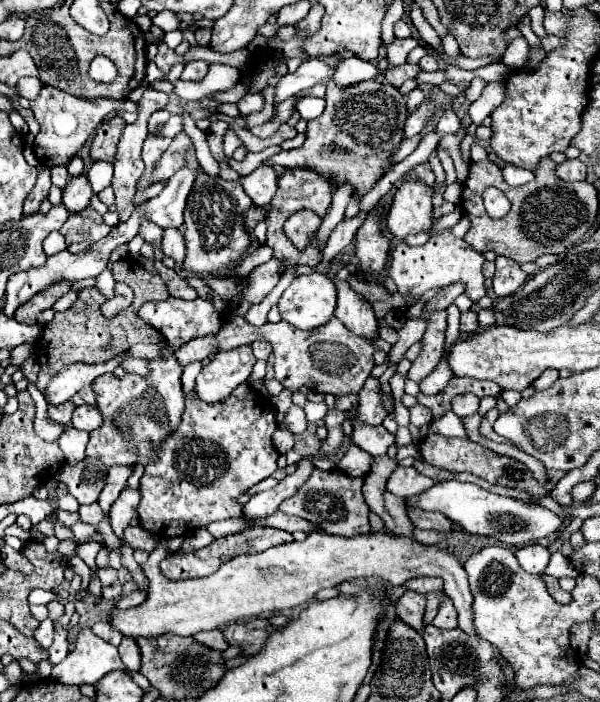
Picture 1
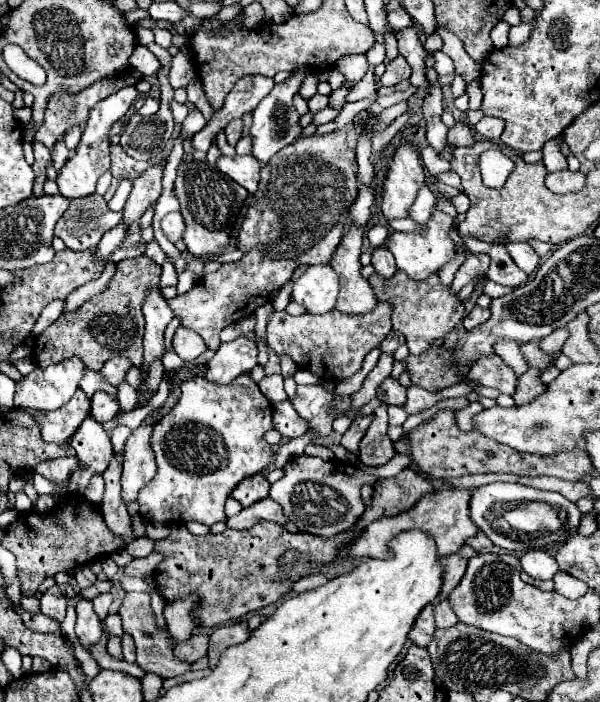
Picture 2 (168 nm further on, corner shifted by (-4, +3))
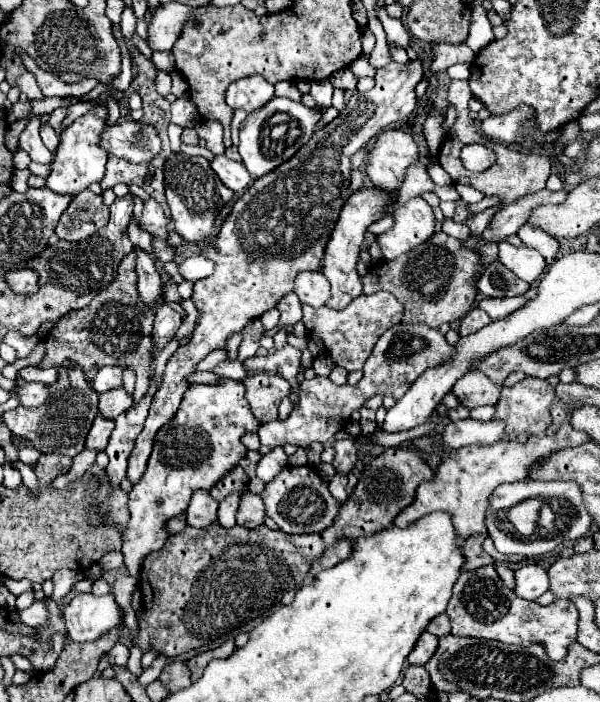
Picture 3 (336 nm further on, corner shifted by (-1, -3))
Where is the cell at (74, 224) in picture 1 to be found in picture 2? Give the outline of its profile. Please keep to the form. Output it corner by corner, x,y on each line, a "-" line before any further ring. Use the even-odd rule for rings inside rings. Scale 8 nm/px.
92,193
70,201
68,211
56,223
56,237
60,237
68,249
90,249
98,245
102,235
116,227
122,213
108,209
102,195

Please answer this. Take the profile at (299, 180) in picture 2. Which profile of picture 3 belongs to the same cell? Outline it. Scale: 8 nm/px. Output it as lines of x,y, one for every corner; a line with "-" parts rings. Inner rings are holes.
411,61
407,65
399,65
399,63
389,63
387,67
379,69
375,75
375,87
371,91
357,91
349,97
345,109
341,115
337,115
329,125
325,125
323,129
317,129
317,133
313,133
313,137
309,139
309,143
305,147
301,147
289,161
285,161
285,165
277,167
273,173
267,173
265,177
259,177
245,193
243,197
239,197
233,205
231,215
227,217
227,221
221,227
221,233
217,235
217,239
213,239
209,245
201,247
201,253
205,257
209,257
211,261
217,263
215,271
211,277
201,279
195,283
193,289
193,303
199,311
199,319
197,319
197,327
193,331
191,341
177,349
171,359
167,361
161,385
153,397
153,405
149,409
149,417
145,421
145,429
139,433
133,453
129,455
129,469
127,469
127,479
131,483
137,483
145,469
147,469
147,461
151,455
151,447
153,447
153,437
155,433
169,423
177,409
179,403
183,399
185,389
189,389
189,375
197,373
197,365
199,361
215,351
215,349
223,349
225,347
225,339
235,333
241,331
251,319
261,317
265,311
273,309
279,299
287,293
293,291
293,283
295,283
295,275
303,269
309,271
319,271
321,269
321,261
325,255
325,245
331,237
333,225
337,225
337,217
341,213
341,207
345,205
345,199
349,197
349,183
351,183
351,157
365,147
365,143
369,139
373,139
375,135
379,135
381,131
385,131
387,125
405,119
417,103
417,95
415,95
415,85
423,79
423,67
419,61

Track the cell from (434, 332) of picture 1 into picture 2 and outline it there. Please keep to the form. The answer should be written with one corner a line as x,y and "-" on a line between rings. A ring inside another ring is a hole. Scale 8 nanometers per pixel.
396,271
390,279
372,273
370,283
378,299
390,299
394,307
392,327
404,333
412,355
420,355
422,351
428,351
432,339
450,333
456,327
456,323
460,323
464,317
464,303
458,299
456,293
450,291
450,285
442,285
438,273
432,273
424,281
414,281
404,271

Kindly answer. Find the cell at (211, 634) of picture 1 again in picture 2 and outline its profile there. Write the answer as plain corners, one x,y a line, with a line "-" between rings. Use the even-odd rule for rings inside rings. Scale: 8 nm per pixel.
194,635
194,637
190,637
188,641
176,645
176,651
174,651
176,659
186,661
186,663
194,663
194,661
206,657
208,639
210,639
208,635

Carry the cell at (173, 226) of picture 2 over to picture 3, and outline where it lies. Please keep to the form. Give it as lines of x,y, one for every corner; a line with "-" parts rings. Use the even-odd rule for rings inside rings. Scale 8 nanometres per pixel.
155,199
145,201
145,209
143,209
143,217
141,217
141,227
159,237
159,239
167,239
169,237
169,217
165,215
165,211
159,207
159,203

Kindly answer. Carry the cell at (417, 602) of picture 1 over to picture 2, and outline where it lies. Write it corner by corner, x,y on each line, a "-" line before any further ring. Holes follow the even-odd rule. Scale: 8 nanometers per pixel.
428,605
424,609
424,613
418,615
412,631
410,631
410,641
418,647
428,647
428,643
432,641
434,637
434,631
436,631
436,625
434,625
434,613
432,613
432,605

